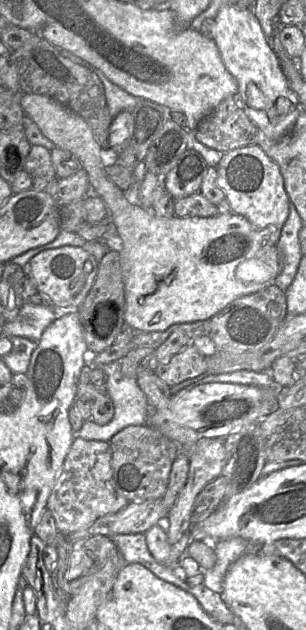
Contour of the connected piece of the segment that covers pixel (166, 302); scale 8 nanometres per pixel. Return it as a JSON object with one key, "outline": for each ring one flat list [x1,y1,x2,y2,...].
{"outline":[[21,94,19,99,19,104,26,116,32,119,32,121,39,127,42,134,52,141,56,147,63,150,67,150,74,154,81,162,83,170,87,173,89,179,89,185,91,190,99,196,105,203,108,210,108,219,121,238,122,249,122,271,125,284,125,314,124,322,129,324,136,332,158,332,165,331,173,324,180,323,190,323,200,320,208,319,219,311,224,309,228,304,230,304,235,299,258,292,272,284,279,274,280,271,280,257,276,246,263,246,261,244,261,238,257,233,253,225,244,217,240,215,218,215,217,217,200,218,200,217,189,217,189,218,179,218,174,216,172,218,161,218,153,214,151,209,146,209,142,206,136,206,130,204,124,196,124,192,115,186,105,175,105,166,101,157,102,148,99,146,94,138,94,135,86,123,86,121,79,115,72,112,66,106,60,104,56,100,52,99,46,95,40,94]]}

